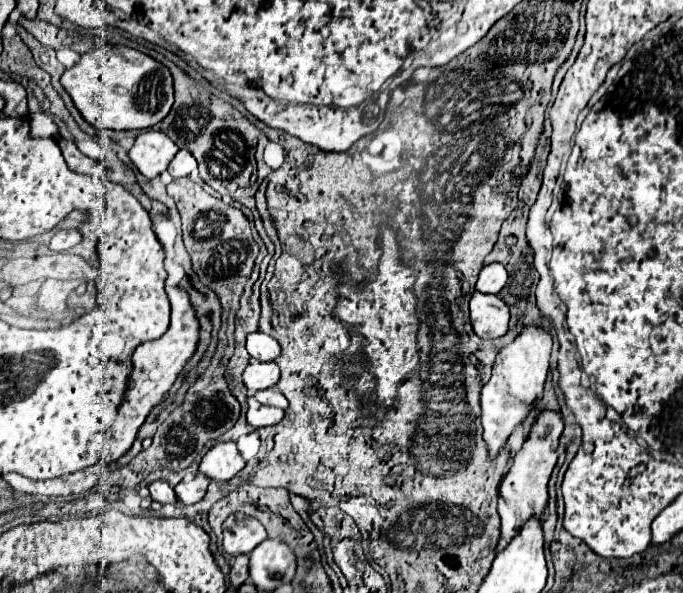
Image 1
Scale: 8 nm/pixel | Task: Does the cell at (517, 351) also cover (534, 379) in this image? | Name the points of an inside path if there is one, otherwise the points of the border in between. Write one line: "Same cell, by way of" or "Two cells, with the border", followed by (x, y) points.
Same cell, by way of (527, 366)

